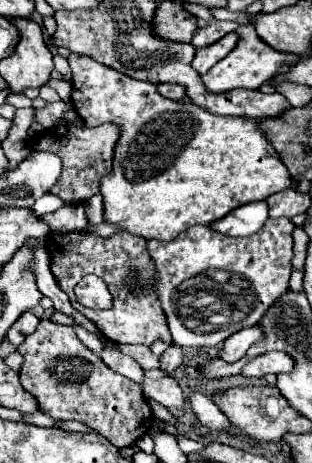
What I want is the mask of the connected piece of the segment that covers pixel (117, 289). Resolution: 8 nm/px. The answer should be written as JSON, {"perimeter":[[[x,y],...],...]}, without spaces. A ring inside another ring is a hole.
{"perimeter":[[[88,231],[66,233],[66,235],[50,233],[48,253],[52,257],[50,269],[60,289],[70,297],[72,305],[80,313],[84,313],[88,319],[92,319],[98,325],[100,333],[108,341],[132,343],[132,345],[152,345],[156,339],[162,339],[164,343],[172,343],[172,337],[168,331],[168,319],[160,305],[158,293],[152,287],[156,283],[156,265],[152,257],[148,255],[148,247],[142,237],[136,237],[124,231],[118,231],[108,239],[102,239]],[[88,273],[94,273],[106,281],[114,297],[114,305],[110,309],[98,311],[98,309],[90,309],[78,303],[74,295],[74,287]]]}

